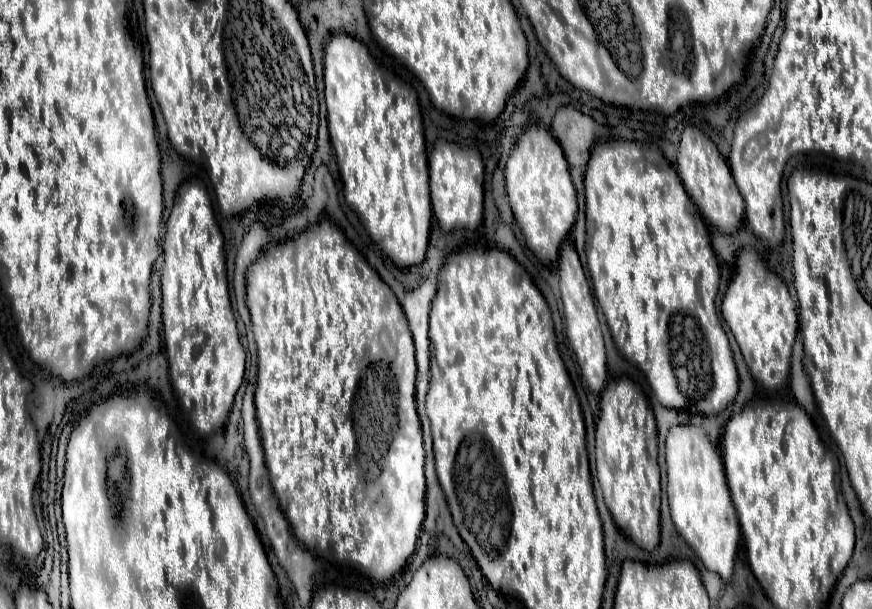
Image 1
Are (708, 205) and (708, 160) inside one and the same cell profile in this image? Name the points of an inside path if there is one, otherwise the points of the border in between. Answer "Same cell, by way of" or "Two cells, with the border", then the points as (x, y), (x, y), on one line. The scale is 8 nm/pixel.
Same cell, by way of (706, 182)

